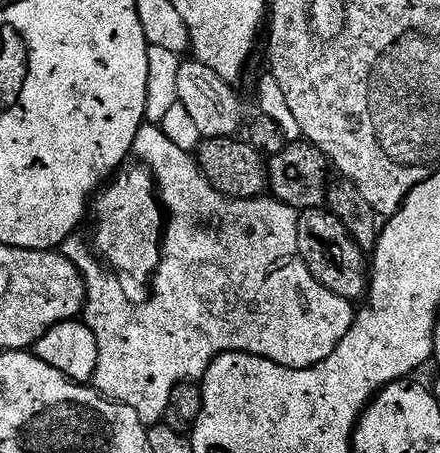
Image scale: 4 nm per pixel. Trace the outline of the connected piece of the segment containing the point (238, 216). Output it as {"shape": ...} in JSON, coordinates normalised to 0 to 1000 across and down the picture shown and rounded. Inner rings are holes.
{"shape":[[[336,104],[336,157],[332,159],[332,247],[327,249],[330,269],[318,278],[314,298],[307,300],[300,320],[302,342],[320,362],[336,369],[355,397],[361,430],[377,448],[377,464],[384,475],[400,472],[400,481],[384,479],[377,490],[377,514],[368,528],[364,547],[364,587],[341,616],[345,629],[345,651],[339,653],[336,667],[327,667],[307,684],[305,678],[291,675],[291,658],[273,649],[275,616],[261,603],[248,600],[232,585],[230,572],[214,558],[211,545],[200,543],[182,528],[182,521],[152,525],[143,539],[148,567],[157,570],[182,605],[191,611],[191,631],[200,640],[200,660],[191,664],[186,687],[186,706],[214,733],[214,751],[223,751],[223,812],[214,837],[216,859],[225,861],[239,879],[252,879],[257,887],[275,887],[282,896],[305,901],[314,918],[332,936],[355,936],[366,929],[382,912],[382,879],[391,872],[391,861],[407,843],[432,843],[439,839],[461,837],[464,823],[477,812],[477,804],[500,781],[514,777],[550,777],[552,781],[575,781],[595,786],[605,795],[623,795],[623,804],[641,804],[661,817],[684,817],[705,812],[768,768],[777,742],[795,733],[800,704],[805,700],[805,675],[798,664],[759,645],[750,645],[736,629],[705,600],[705,592],[686,574],[682,550],[677,547],[677,486],[682,472],[668,459],[659,459],[645,446],[632,446],[616,433],[593,433],[589,437],[520,437],[514,428],[491,426],[480,402],[466,393],[459,377],[452,384],[409,384],[409,366],[448,366],[452,360],[434,336],[411,331],[384,309],[361,276],[377,256],[377,247],[405,225],[405,150],[409,148],[411,121],[395,115],[377,115],[377,106]]]}

